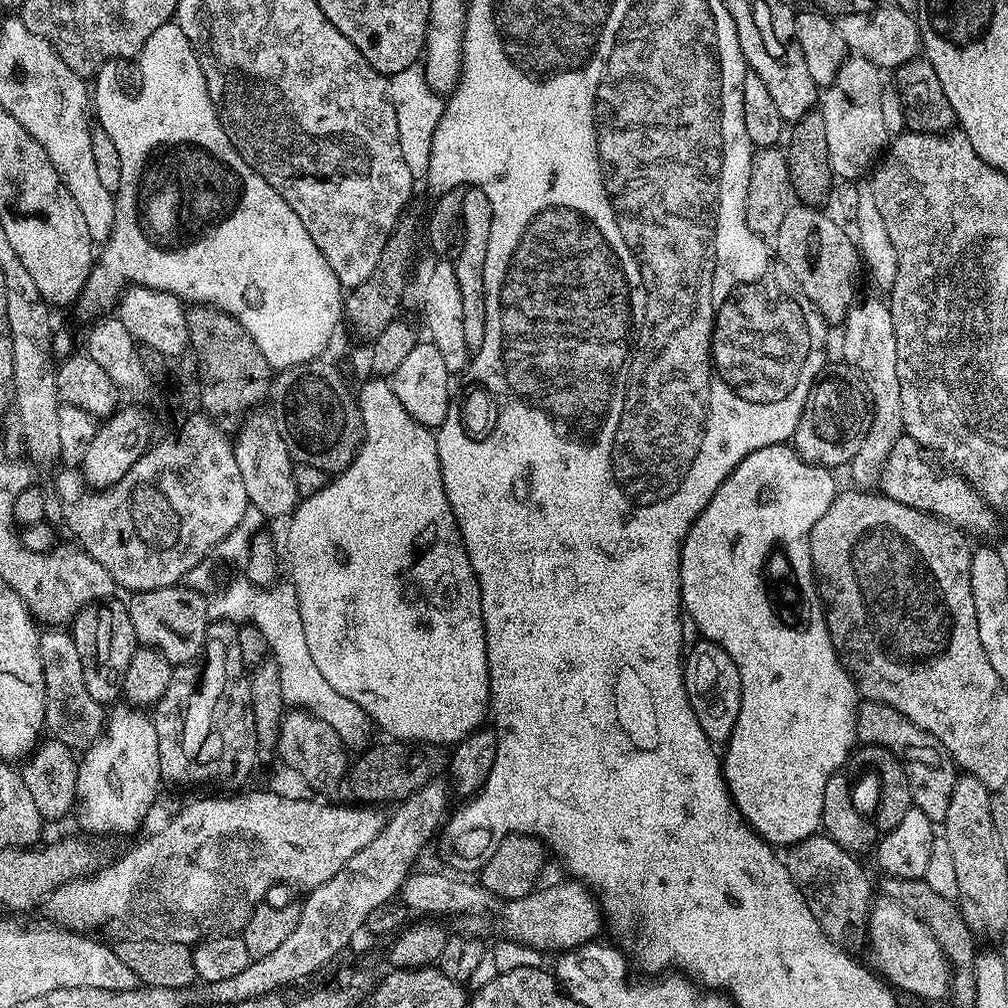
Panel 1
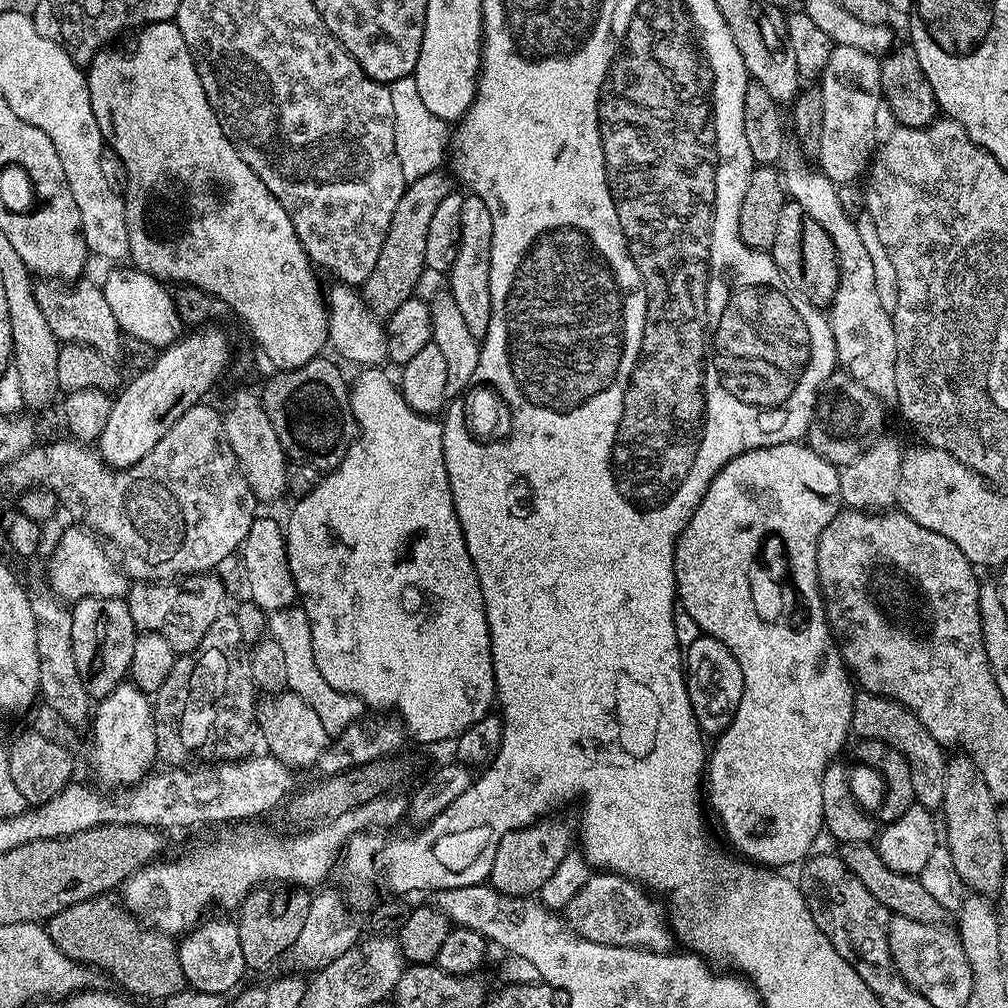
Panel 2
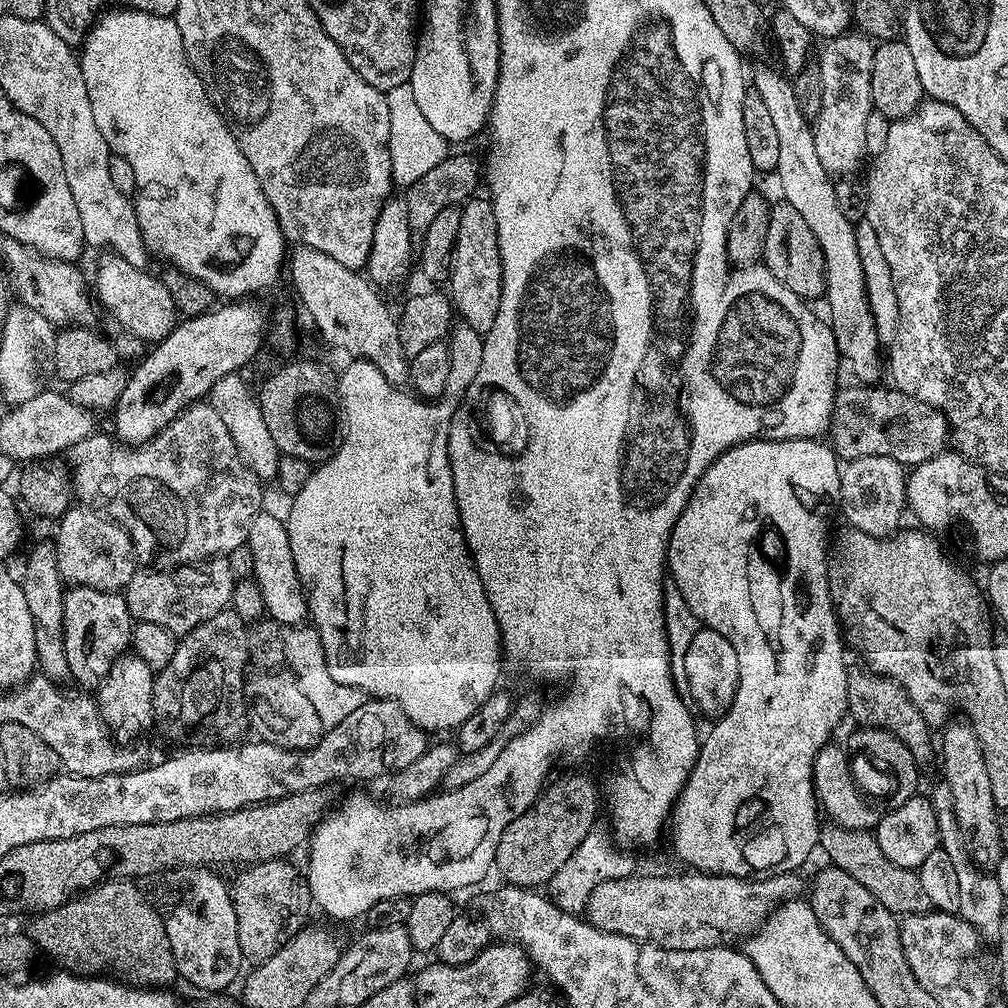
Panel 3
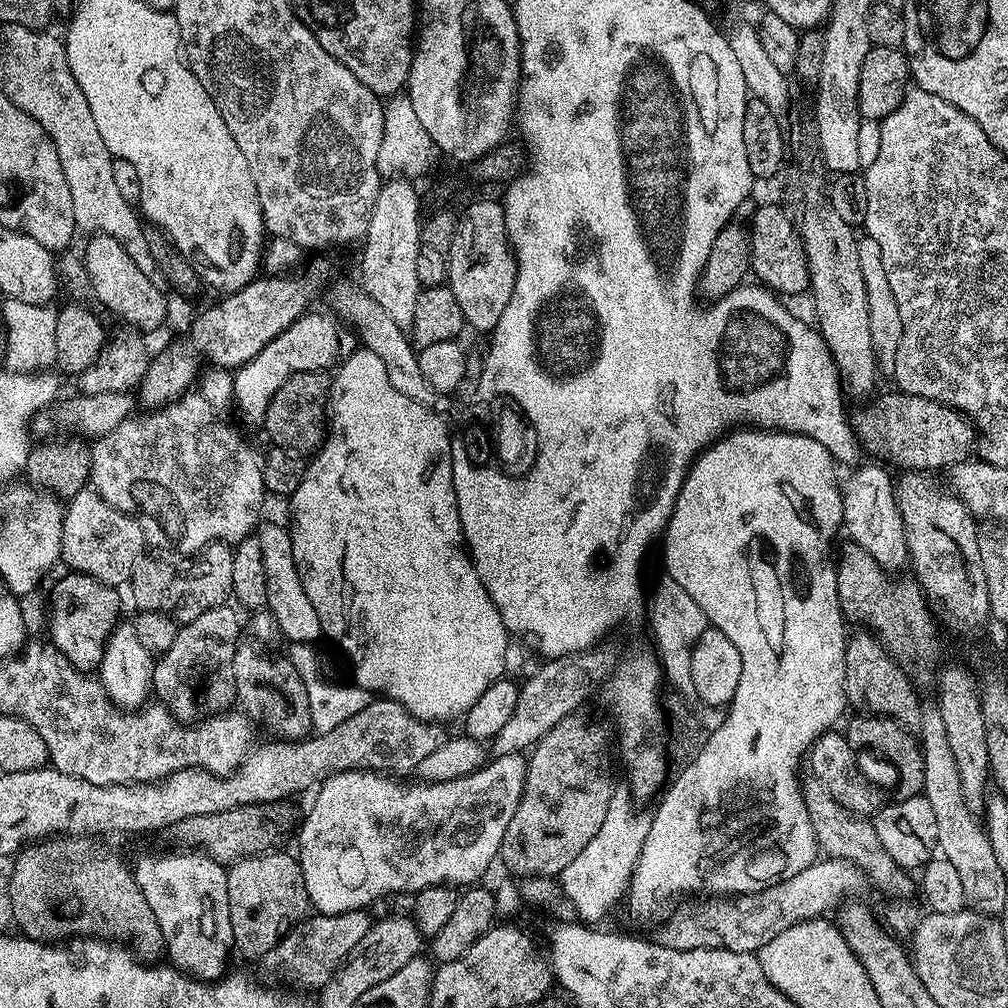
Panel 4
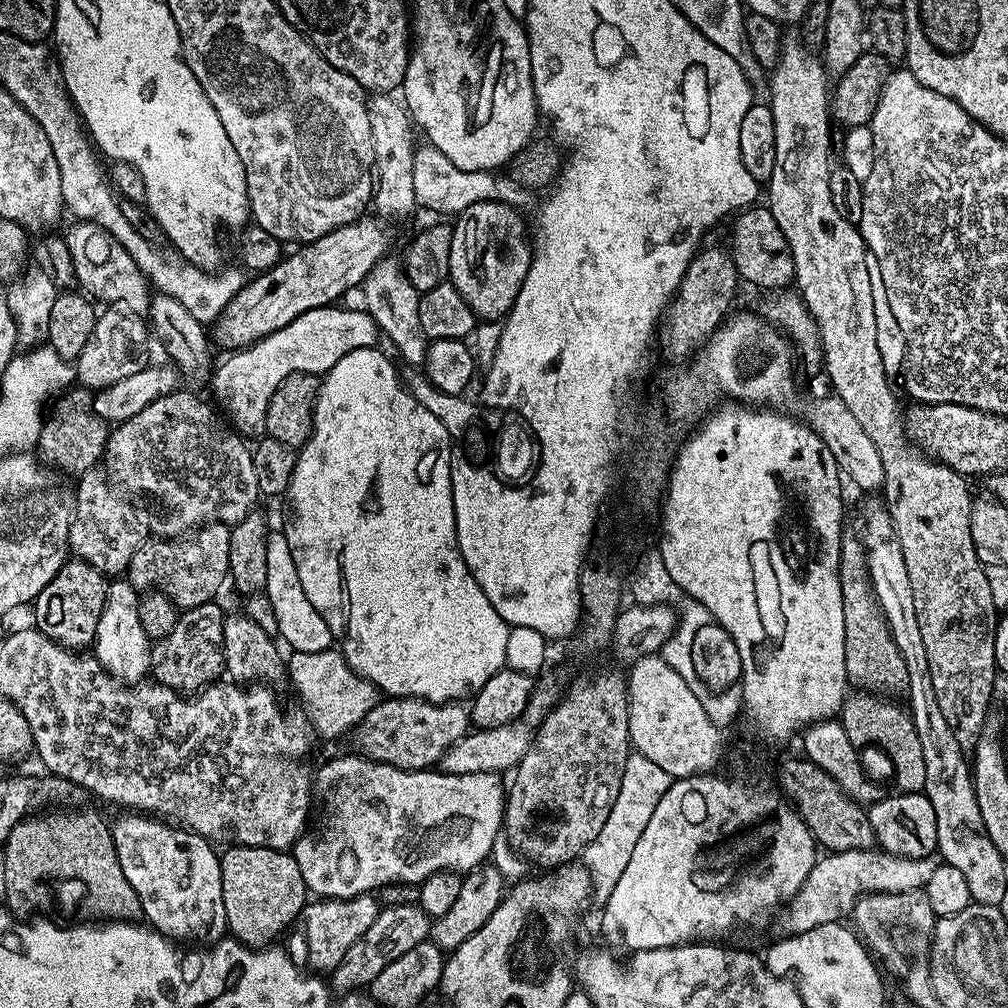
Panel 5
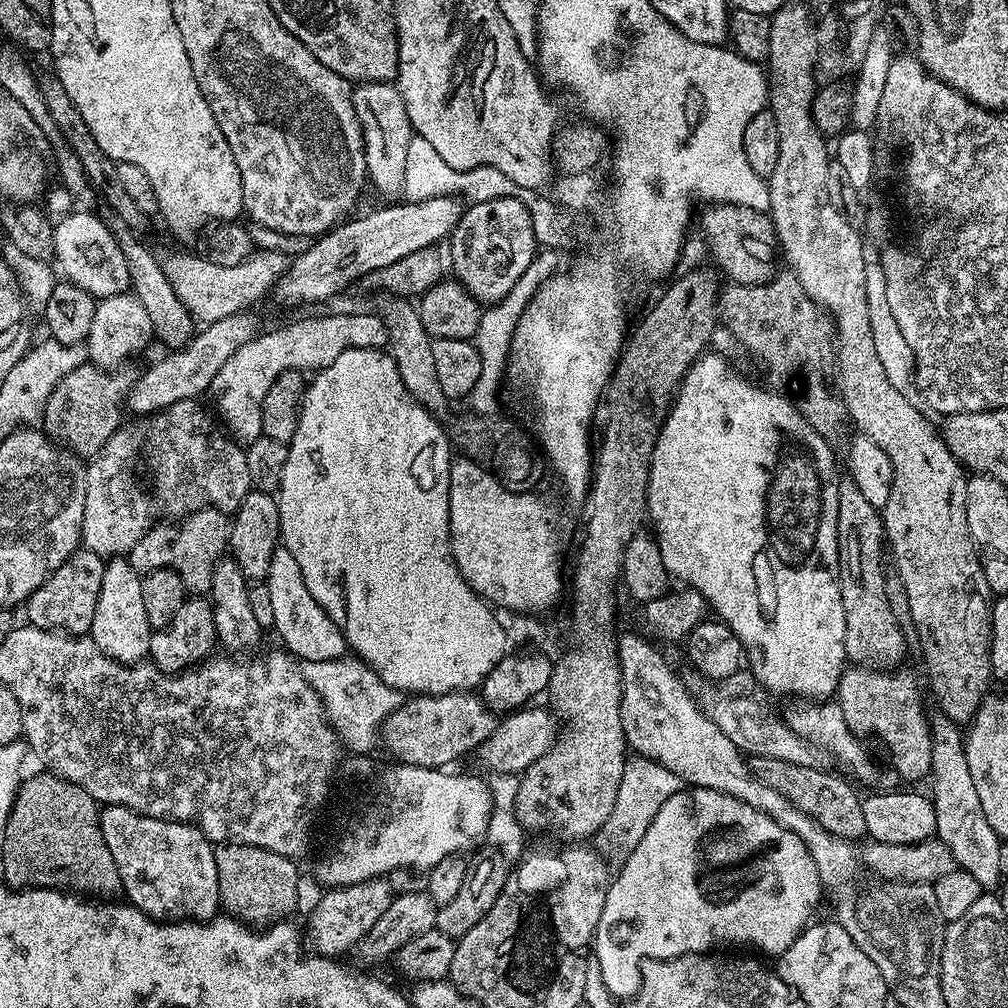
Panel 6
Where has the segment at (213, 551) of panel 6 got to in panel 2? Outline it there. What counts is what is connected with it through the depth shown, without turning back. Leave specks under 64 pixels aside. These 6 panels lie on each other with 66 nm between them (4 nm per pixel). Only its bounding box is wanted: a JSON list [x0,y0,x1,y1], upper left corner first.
[126,574,224,654]

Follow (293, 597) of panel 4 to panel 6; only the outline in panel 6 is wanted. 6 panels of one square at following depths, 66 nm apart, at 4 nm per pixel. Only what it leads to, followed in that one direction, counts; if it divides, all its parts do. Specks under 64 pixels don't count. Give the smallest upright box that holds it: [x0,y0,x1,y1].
[266,546,346,662]

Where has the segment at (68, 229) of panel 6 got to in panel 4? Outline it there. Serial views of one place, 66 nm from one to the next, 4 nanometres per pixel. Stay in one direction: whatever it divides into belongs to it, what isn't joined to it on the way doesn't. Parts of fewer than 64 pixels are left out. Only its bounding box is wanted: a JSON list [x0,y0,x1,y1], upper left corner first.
[82,234,168,334]

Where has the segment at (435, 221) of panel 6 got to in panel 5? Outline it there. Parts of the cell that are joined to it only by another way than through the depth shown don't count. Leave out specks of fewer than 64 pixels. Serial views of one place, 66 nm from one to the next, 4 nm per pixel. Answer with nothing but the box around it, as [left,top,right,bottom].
[215,219,389,350]

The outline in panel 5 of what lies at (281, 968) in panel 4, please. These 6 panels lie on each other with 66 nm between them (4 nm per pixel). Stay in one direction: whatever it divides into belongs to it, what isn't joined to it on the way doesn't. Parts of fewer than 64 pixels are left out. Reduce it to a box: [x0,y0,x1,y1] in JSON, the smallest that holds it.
[302,895,382,974]

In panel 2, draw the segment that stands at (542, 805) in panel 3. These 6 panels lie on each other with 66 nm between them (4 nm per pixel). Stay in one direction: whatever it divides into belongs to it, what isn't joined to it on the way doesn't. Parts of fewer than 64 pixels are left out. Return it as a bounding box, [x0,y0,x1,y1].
[490,818,574,898]

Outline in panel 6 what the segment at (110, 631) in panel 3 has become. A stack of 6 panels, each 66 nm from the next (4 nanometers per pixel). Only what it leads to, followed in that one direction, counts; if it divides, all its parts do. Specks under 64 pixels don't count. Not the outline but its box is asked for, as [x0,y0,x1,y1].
[27,547,105,636]

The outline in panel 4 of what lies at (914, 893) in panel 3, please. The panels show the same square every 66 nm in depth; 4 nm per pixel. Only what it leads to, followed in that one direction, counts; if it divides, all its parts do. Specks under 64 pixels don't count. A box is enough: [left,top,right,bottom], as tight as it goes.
[802,778,914,901]

